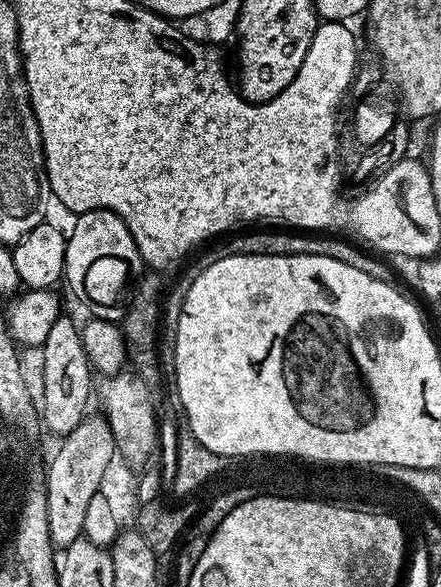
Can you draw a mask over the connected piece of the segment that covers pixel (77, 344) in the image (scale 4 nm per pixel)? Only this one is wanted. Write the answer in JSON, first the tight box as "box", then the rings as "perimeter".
{"box":[41,313,93,437],"perimeter":[[[62,313],[47,333],[47,341],[42,344],[45,353],[43,369],[44,396],[41,403],[41,420],[44,428],[57,434],[57,437],[69,435],[85,418],[85,411],[91,395],[91,377],[93,371],[86,351],[82,347],[81,334],[77,324]]]}

